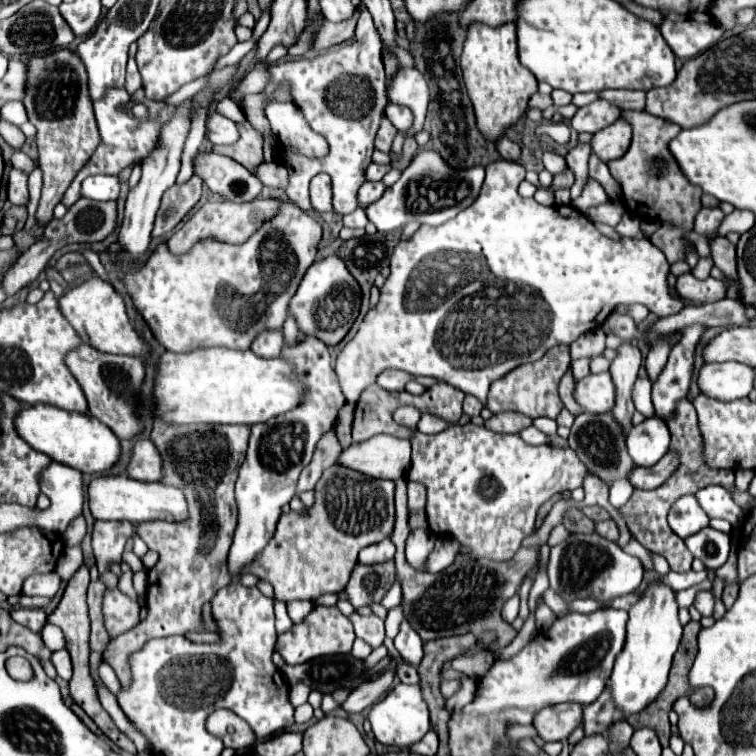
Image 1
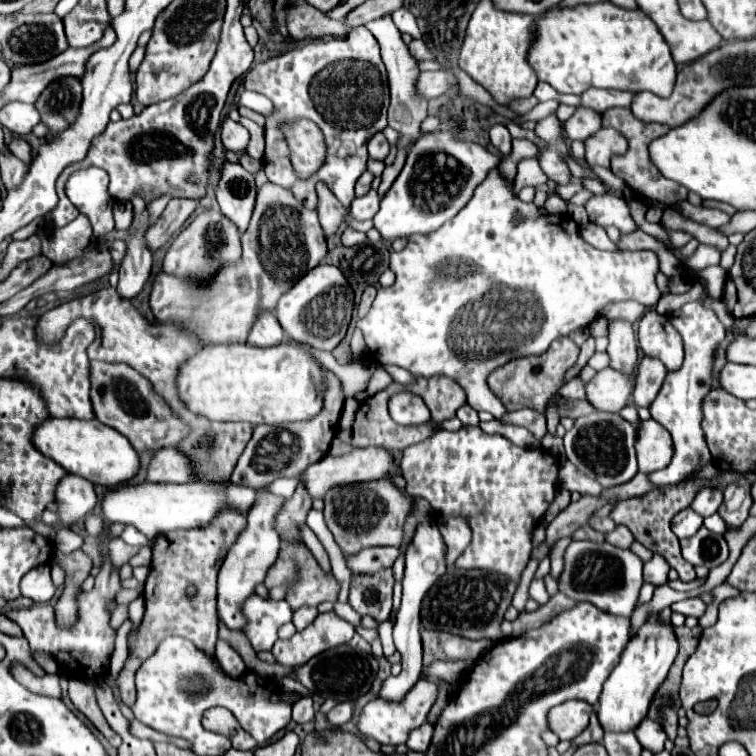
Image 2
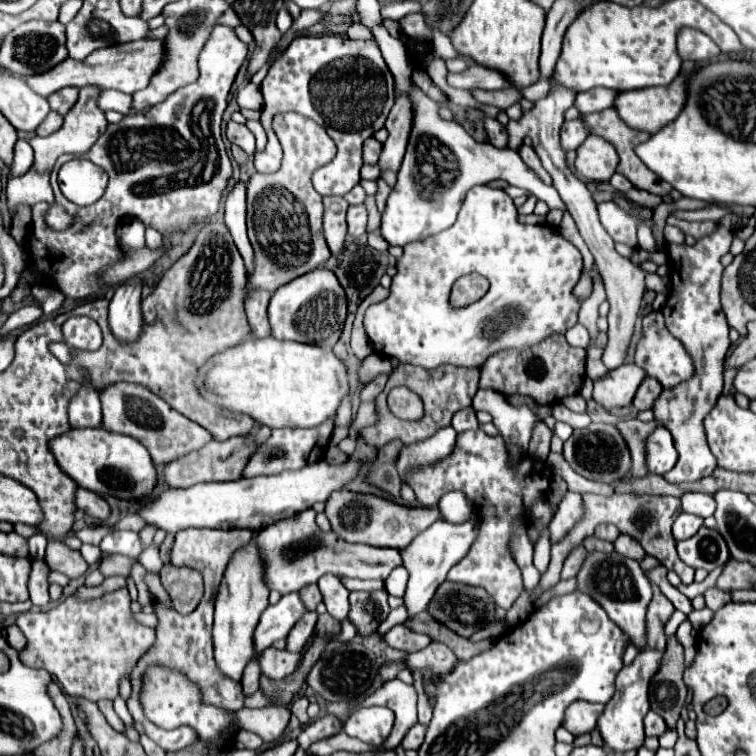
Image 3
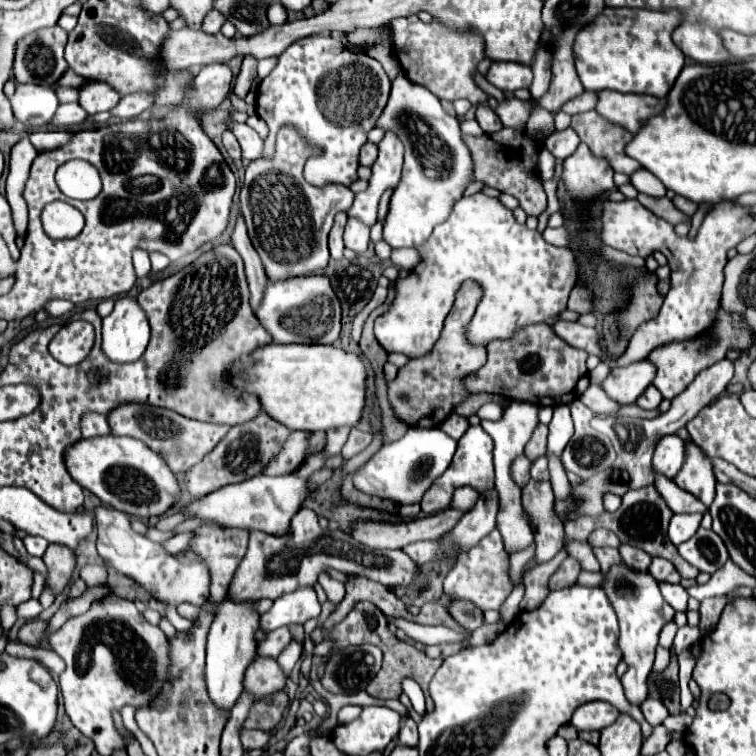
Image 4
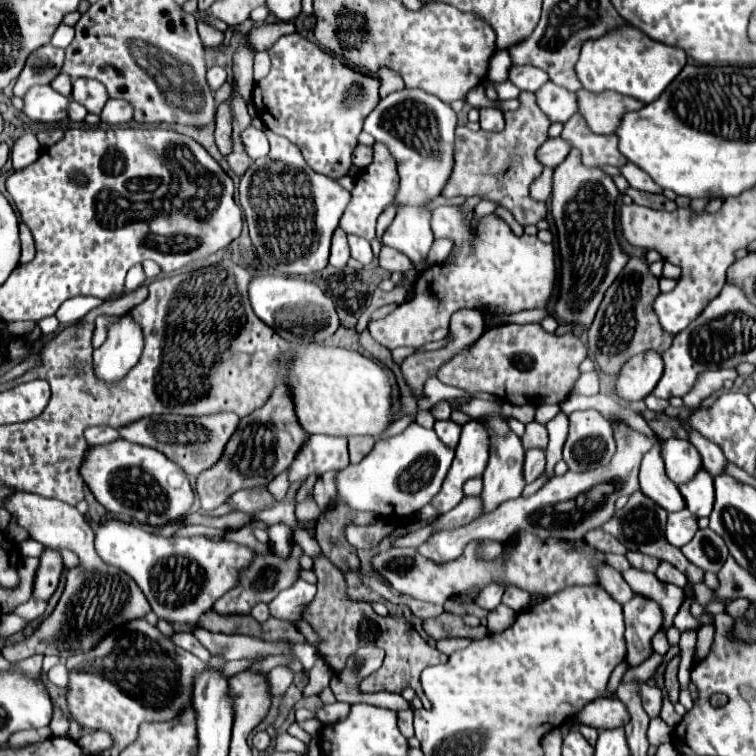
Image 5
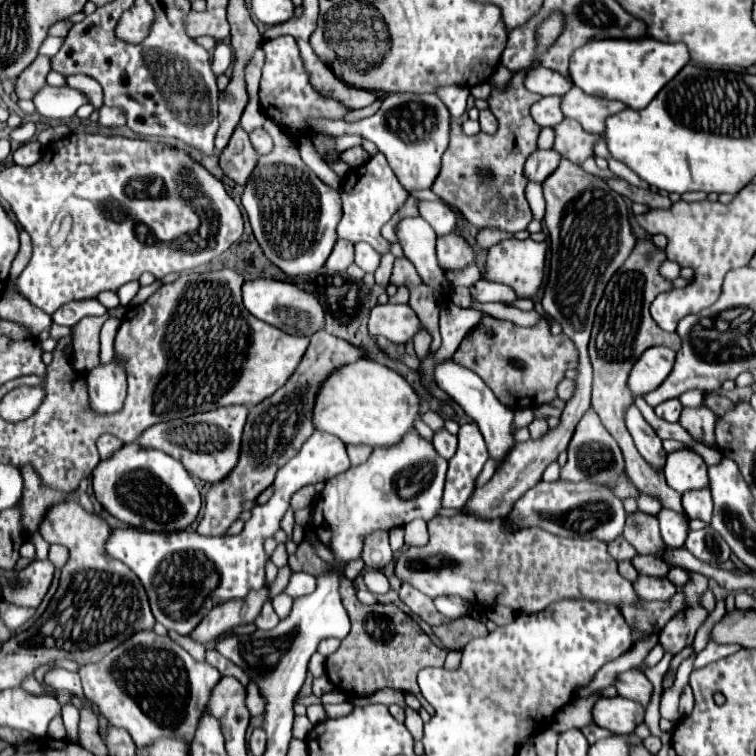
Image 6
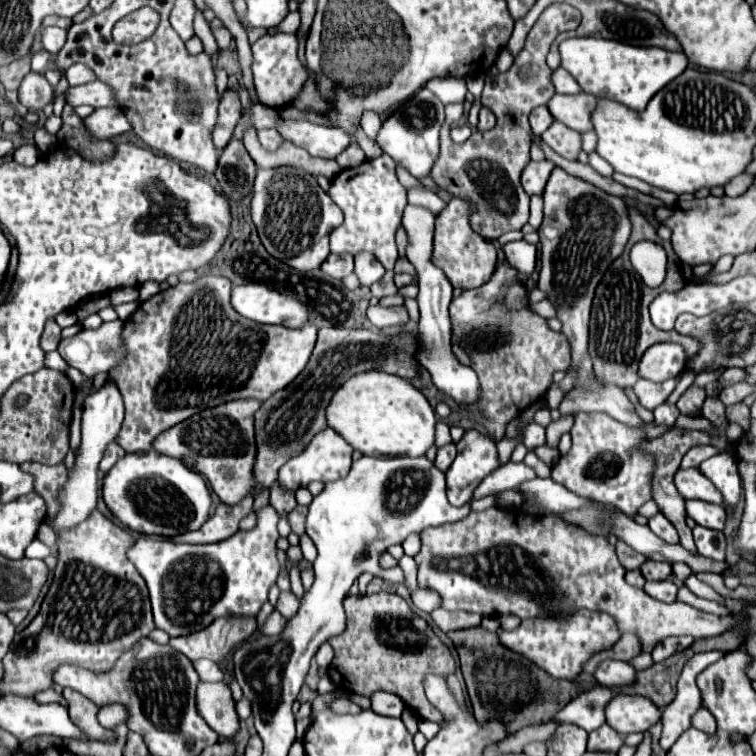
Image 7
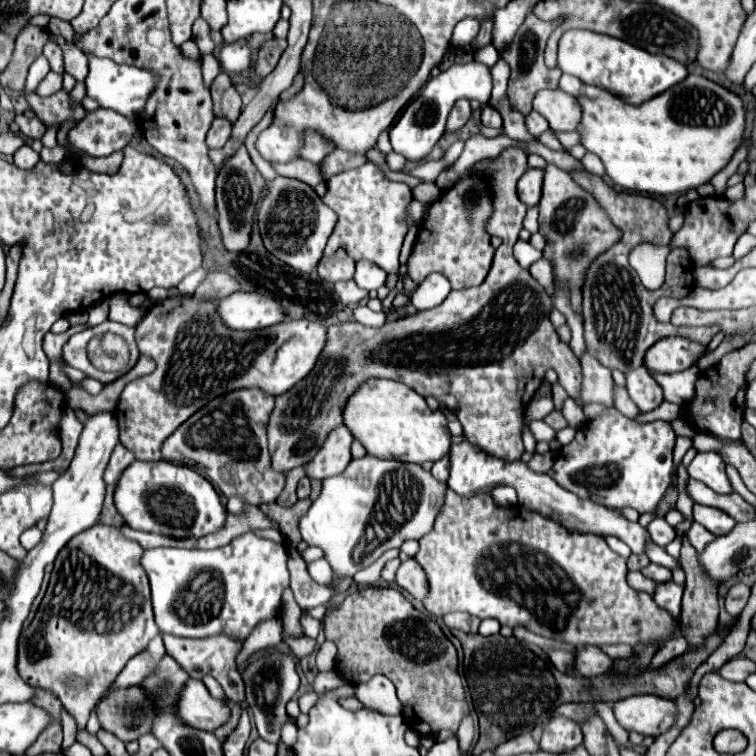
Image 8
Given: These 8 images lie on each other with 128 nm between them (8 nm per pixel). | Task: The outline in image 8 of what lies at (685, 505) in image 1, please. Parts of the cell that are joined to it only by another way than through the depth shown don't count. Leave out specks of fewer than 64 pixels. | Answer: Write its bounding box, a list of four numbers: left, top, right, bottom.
[646,518,676,546]

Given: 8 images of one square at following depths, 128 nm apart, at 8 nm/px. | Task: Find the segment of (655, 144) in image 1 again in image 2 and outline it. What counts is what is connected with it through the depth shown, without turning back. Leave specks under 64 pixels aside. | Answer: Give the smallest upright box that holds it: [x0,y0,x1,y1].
[602,108,688,204]

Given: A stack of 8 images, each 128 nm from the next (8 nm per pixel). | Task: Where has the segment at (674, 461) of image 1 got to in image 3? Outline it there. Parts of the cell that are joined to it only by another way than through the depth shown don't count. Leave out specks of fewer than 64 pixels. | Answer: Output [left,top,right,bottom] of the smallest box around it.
[654,224,734,484]

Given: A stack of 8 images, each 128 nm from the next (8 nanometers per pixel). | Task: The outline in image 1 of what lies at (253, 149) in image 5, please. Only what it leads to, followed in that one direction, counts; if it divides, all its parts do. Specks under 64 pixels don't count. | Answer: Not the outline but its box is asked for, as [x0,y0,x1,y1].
[206,112,238,144]

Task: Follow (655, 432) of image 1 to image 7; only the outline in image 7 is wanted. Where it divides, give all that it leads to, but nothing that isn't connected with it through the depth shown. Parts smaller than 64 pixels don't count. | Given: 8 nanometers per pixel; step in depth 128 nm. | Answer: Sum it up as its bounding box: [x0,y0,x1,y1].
[674,468,726,508]

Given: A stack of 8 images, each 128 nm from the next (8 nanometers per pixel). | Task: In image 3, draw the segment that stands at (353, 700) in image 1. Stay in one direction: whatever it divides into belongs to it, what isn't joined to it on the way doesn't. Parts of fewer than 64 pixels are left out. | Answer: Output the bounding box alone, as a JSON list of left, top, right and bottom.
[296,714,342,750]

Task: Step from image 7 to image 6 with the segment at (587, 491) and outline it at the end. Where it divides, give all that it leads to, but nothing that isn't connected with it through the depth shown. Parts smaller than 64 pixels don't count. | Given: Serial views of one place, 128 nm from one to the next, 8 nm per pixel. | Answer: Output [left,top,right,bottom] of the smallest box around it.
[560,400,682,500]

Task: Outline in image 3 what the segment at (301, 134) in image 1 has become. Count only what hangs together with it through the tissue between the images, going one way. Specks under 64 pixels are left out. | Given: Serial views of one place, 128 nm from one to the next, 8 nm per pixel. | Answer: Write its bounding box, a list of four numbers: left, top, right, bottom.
[238,82,262,110]

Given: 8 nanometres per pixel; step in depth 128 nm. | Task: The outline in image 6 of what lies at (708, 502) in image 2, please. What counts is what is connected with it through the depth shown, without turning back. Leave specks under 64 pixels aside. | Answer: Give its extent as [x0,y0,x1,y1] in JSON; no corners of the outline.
[624,406,666,516]

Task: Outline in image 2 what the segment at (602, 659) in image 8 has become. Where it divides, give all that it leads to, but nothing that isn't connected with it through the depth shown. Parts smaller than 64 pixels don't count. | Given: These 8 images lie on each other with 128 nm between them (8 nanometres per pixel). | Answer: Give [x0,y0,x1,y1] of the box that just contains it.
[634,718,666,754]

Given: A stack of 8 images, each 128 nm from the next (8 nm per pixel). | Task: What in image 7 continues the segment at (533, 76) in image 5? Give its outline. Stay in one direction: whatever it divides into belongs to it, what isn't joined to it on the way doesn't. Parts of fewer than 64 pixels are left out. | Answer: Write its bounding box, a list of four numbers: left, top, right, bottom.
[552,68,582,94]

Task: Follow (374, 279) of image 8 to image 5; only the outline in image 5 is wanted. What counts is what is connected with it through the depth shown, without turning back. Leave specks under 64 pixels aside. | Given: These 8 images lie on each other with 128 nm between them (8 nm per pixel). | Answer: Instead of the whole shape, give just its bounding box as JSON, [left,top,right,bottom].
[348,236,374,266]

